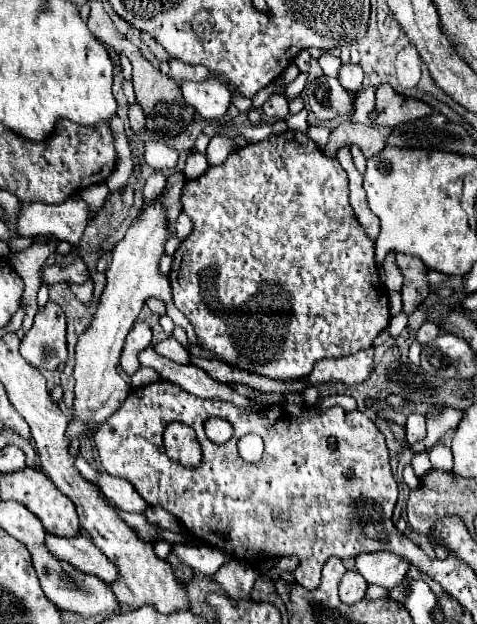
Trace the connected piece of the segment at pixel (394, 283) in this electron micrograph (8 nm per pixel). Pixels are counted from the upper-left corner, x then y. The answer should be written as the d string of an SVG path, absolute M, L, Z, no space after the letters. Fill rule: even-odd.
M392 253L386 255L382 267L384 267L384 273L386 273L386 283L384 283L386 289L388 291L400 291L402 289L402 273L398 271L398 267L392 261Z

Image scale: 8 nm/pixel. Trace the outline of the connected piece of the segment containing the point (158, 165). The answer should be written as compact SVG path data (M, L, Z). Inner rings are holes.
M146 141L144 143L144 161L152 169L174 169L178 161L178 151L168 147L162 141Z

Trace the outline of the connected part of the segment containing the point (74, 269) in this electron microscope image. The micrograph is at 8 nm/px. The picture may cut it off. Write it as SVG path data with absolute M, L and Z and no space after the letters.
M78 257L72 265L68 265L66 269L62 269L62 281L70 281L70 283L86 283L88 279L92 279L92 273L86 265L86 261L82 257Z

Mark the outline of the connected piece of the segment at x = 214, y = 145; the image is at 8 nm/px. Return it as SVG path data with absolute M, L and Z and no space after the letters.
M214 135L206 149L206 159L210 165L222 165L226 157L234 151L234 139L228 135Z

